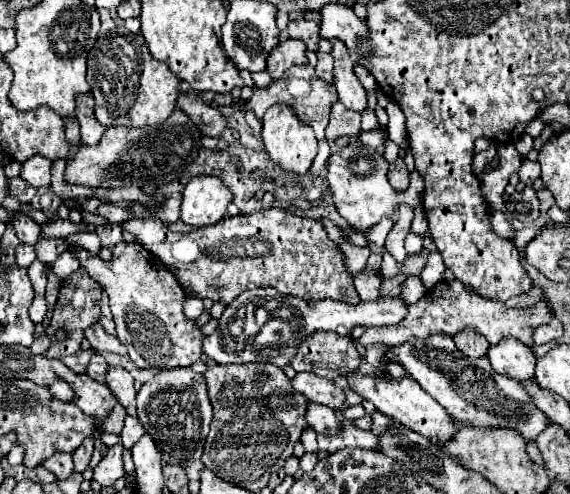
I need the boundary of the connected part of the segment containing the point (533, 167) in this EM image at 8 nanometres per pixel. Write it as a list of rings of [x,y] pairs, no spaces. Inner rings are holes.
[[[523,160],[521,168],[519,168],[519,180],[525,182],[527,186],[531,186],[539,176],[541,176],[541,170],[539,170],[539,162],[531,162],[531,160]]]

